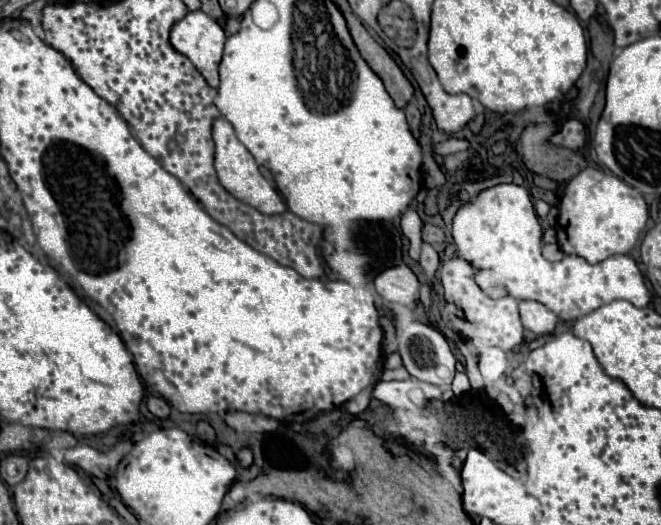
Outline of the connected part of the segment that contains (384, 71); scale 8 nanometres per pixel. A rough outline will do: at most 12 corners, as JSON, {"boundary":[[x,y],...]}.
{"boundary":[[364,27],[352,33],[364,61],[404,109],[414,87]]}

